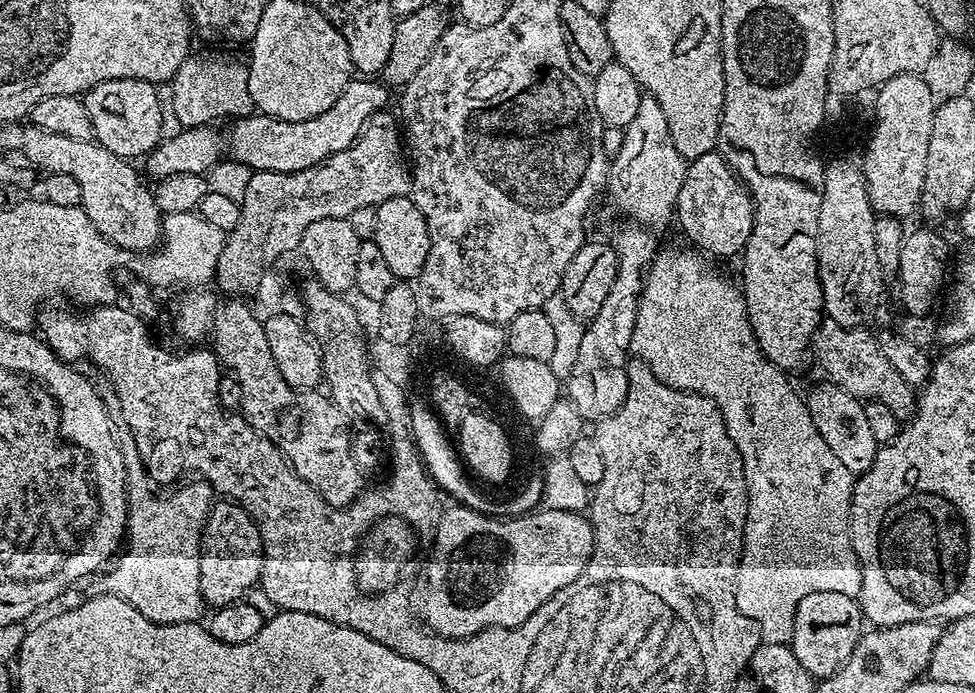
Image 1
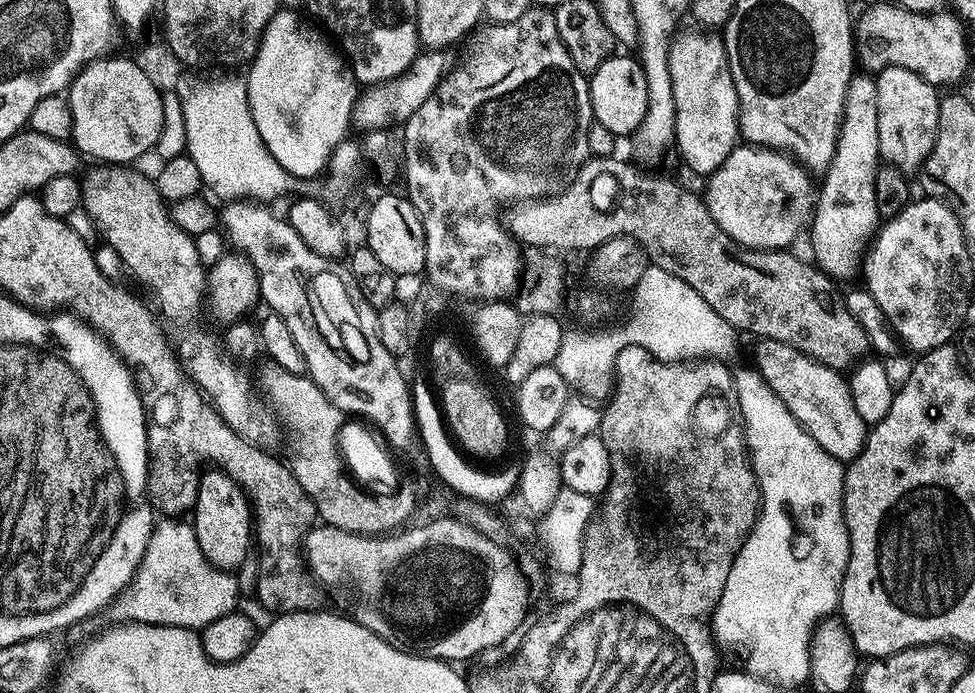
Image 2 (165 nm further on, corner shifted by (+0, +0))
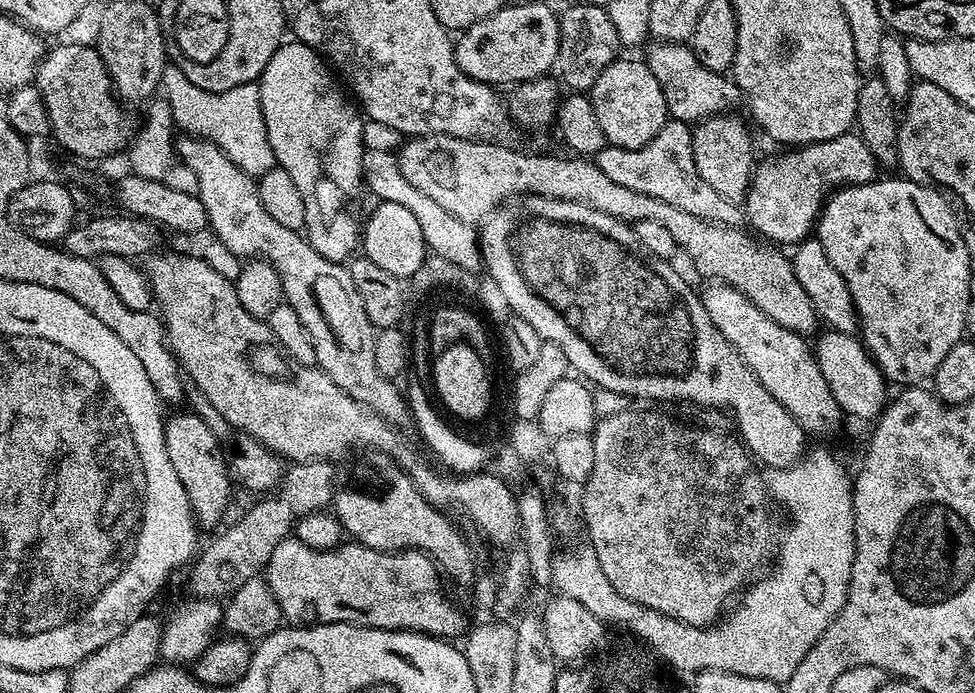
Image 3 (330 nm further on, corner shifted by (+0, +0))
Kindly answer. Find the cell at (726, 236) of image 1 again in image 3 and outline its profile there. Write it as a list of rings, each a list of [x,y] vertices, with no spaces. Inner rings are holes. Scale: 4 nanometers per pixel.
[[[855,131],[844,132],[838,138],[824,140],[821,144],[806,144],[784,150],[781,156],[772,156],[755,165],[752,180],[748,184],[748,193],[742,201],[742,211],[747,223],[752,223],[752,229],[765,241],[776,246],[795,246],[801,240],[807,240],[813,235],[814,229],[820,219],[820,210],[824,206],[826,194],[837,188],[850,184],[870,184],[878,176],[878,165],[870,146]]]

